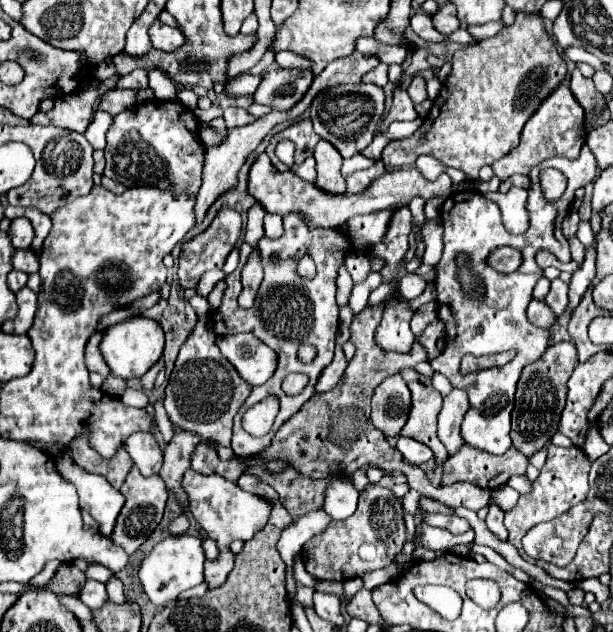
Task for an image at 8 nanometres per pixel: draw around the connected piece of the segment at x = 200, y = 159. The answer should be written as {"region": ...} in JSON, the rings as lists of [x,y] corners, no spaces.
{"region":[[[150,100],[136,104],[118,116],[112,118],[112,126],[106,132],[106,170],[104,176],[124,184],[126,188],[132,186],[156,186],[162,190],[172,188],[176,196],[188,194],[188,198],[194,198],[198,194],[198,188],[202,184],[202,168],[204,168],[204,146],[200,142],[200,128],[198,118],[190,108],[186,108],[178,100]]]}

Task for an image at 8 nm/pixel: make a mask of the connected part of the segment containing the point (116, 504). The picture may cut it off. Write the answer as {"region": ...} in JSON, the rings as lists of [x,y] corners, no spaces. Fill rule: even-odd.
{"region":[[[66,454],[58,458],[58,472],[76,486],[80,496],[80,508],[90,512],[90,516],[98,524],[100,534],[110,538],[120,508],[124,506],[124,496],[114,490],[104,476],[78,468]]]}

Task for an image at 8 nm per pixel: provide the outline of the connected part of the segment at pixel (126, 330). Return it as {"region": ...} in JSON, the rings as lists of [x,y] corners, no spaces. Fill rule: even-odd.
{"region":[[[136,316],[136,318],[130,318],[130,320],[124,320],[120,324],[110,326],[104,332],[100,350],[102,350],[102,356],[104,356],[104,360],[110,366],[114,376],[120,376],[124,380],[140,378],[160,360],[160,356],[164,352],[164,332],[156,320]]]}

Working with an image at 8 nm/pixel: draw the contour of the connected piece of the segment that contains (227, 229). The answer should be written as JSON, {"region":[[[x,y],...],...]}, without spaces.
{"region":[[[222,208],[214,222],[210,224],[208,230],[204,230],[198,238],[192,238],[190,242],[186,242],[182,246],[182,254],[180,254],[180,268],[178,268],[178,276],[180,276],[180,284],[182,288],[196,288],[198,280],[202,278],[204,272],[214,270],[214,268],[222,268],[228,254],[232,252],[232,248],[236,246],[238,238],[240,238],[240,228],[242,228],[242,218],[236,210],[230,208]]]}

